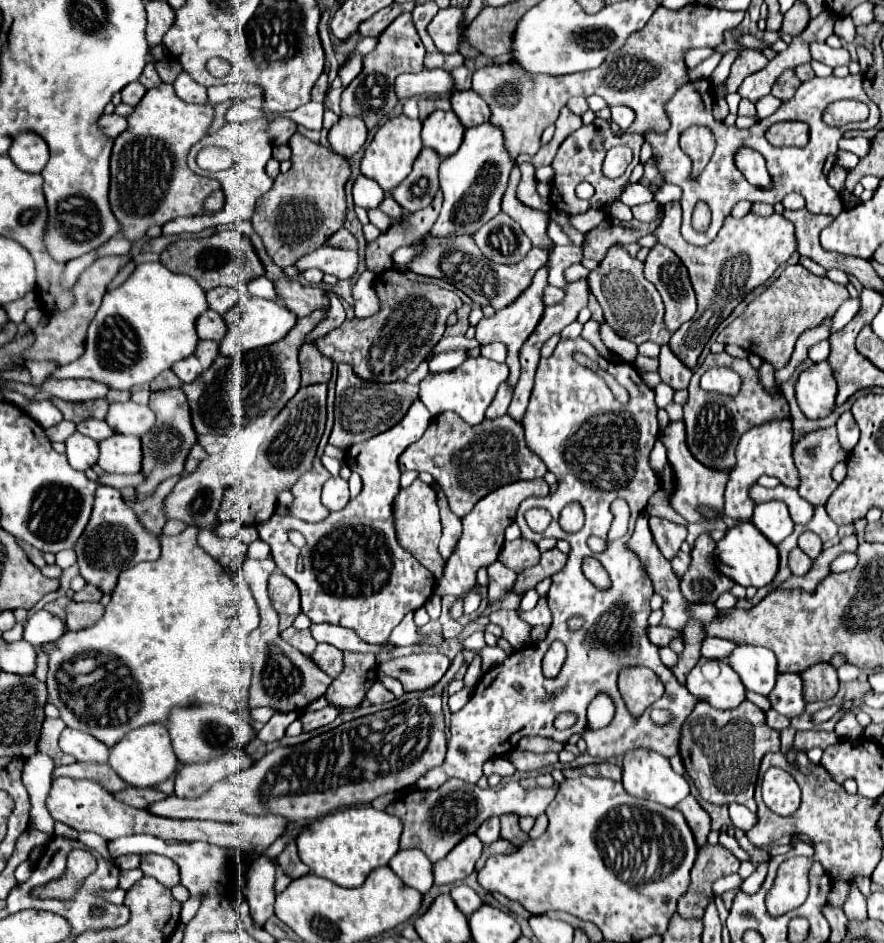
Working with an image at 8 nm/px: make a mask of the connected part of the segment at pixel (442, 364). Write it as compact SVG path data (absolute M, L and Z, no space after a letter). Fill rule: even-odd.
M457 350L457 352L443 352L439 356L435 356L433 360L429 360L429 372L431 374L439 374L439 372L449 372L453 368L457 368L461 362L465 362L465 350Z

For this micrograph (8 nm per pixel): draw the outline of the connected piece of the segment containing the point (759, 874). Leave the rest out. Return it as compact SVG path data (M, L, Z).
M767 858L765 862L761 862L761 864L755 868L755 872L753 872L745 882L743 882L741 890L743 890L743 892L747 892L747 894L757 892L757 890L761 888L761 884L763 884L765 876L767 876L767 866L769 866L769 858Z

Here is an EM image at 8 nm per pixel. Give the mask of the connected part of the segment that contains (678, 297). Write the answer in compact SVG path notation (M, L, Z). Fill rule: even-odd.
M653 246L645 260L645 278L655 284L665 304L665 320L671 320L671 332L695 314L695 292L687 268L667 246Z

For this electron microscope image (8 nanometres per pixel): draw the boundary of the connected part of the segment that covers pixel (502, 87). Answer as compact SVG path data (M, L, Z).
M687 4L679 10L669 10L665 6L657 6L651 22L631 38L627 38L625 46L605 58L605 62L587 72L567 74L567 76L547 76L547 74L529 74L521 70L517 64L493 64L481 68L473 74L473 90L489 104L493 126L501 126L505 138L505 150L513 162L513 170L509 176L507 190L503 194L501 210L507 212L527 234L533 246L543 246L543 250L553 250L553 240L547 236L549 214L525 206L517 198L517 186L521 180L521 170L517 164L519 154L535 154L541 146L541 134L549 124L555 124L561 108L567 104L571 96L601 96L607 106L629 106L635 110L637 120L629 128L631 132L647 134L647 130L663 134L671 120L667 118L665 106L673 98L679 86L689 82L685 52L691 48L717 48L725 38L723 32L735 28L743 20L743 12L719 10L705 4Z

